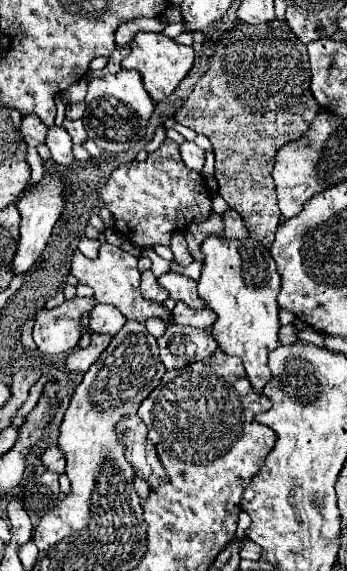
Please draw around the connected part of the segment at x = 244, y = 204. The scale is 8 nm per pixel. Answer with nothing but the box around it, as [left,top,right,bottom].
[174,19,320,245]

